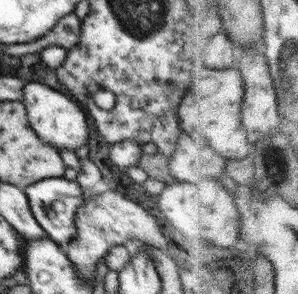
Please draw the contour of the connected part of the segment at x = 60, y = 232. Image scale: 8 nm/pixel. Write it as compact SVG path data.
M49 177L49 179L41 179L33 185L28 185L25 195L28 197L30 210L39 225L45 230L46 237L65 247L77 233L76 213L84 204L85 198L80 185L76 181L67 180L64 177Z

